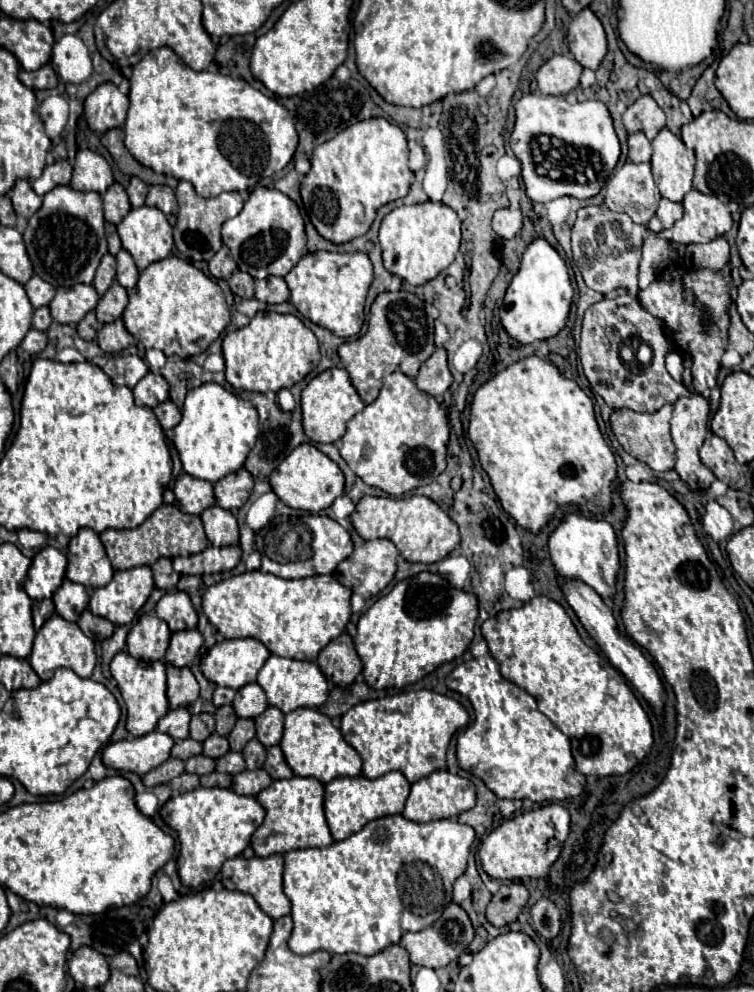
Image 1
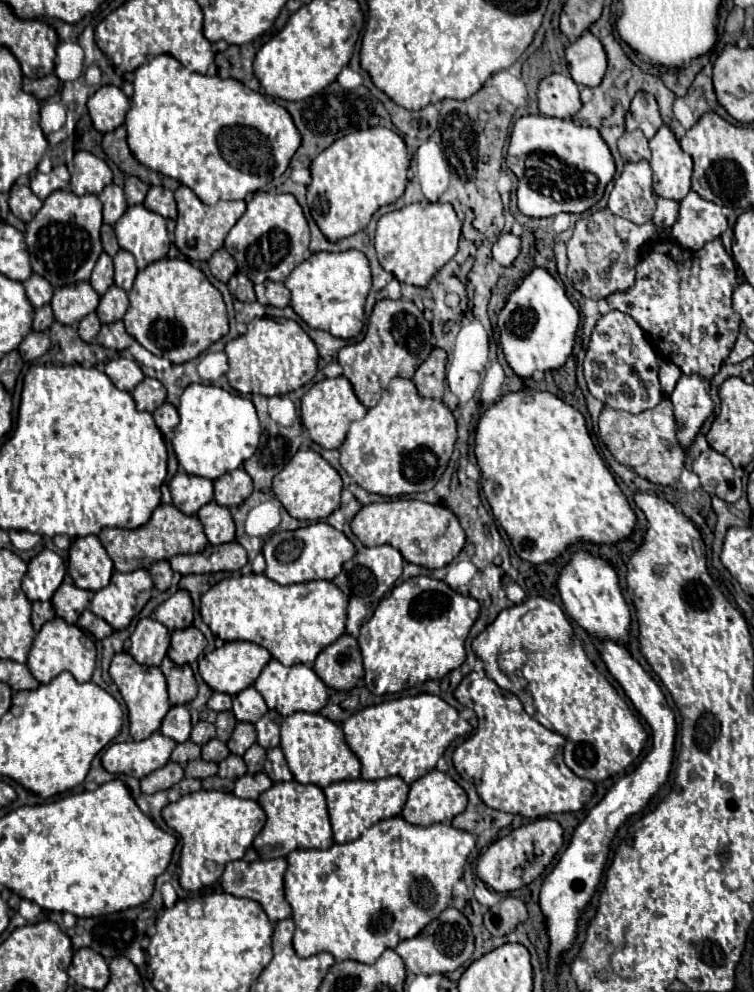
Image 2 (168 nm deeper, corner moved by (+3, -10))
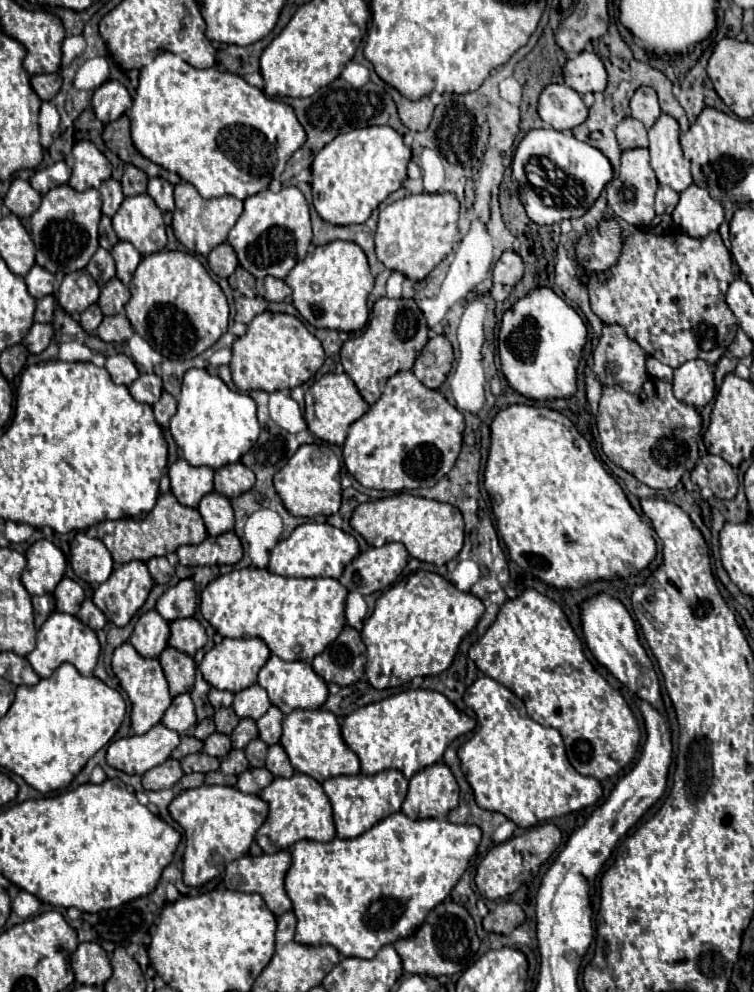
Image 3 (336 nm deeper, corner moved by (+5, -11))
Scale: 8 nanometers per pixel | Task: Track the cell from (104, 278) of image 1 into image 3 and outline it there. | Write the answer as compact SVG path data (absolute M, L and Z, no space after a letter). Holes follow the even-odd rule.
M98 247L98 251L94 253L94 257L90 259L86 271L94 277L94 281L102 289L116 275L116 267L114 267L114 259L112 259L110 251Z

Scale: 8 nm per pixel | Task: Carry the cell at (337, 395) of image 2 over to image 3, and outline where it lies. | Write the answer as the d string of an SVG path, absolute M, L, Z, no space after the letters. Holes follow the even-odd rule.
M326 373L324 377L320 377L318 381L312 383L312 387L306 391L304 395L304 419L306 419L306 425L308 429L322 441L328 441L332 445L338 445L342 447L344 439L346 439L346 431L348 427L360 419L366 411L368 411L368 403L360 397L354 381L342 373L342 375L336 375L336 373Z

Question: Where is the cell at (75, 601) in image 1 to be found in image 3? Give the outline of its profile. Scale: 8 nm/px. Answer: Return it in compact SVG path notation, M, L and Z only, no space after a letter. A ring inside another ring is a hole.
M64 577L58 583L58 587L54 589L54 599L56 599L56 609L60 613L76 615L80 605L82 605L82 601L84 601L84 589L76 581Z

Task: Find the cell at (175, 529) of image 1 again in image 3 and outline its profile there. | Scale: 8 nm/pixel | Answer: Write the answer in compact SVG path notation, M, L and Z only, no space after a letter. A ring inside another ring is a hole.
M172 493L160 495L154 509L144 519L118 519L118 521L102 521L96 525L96 537L108 547L116 565L124 565L130 561L148 561L152 557L166 557L176 553L182 545L198 545L208 533L198 509L182 507Z

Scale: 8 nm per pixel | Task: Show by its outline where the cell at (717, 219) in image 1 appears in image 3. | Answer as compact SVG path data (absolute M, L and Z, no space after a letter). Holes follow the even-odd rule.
M690 185L680 193L680 201L672 213L676 227L694 239L706 237L725 221L724 209L706 189Z

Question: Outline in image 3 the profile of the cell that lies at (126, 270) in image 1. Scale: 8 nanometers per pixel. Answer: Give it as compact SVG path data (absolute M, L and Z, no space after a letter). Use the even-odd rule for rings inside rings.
M120 241L110 253L116 261L116 277L124 285L128 285L134 271L136 271L136 267L138 267L138 263L140 263L140 259L142 259L142 255L134 249L132 243L126 243L126 241Z

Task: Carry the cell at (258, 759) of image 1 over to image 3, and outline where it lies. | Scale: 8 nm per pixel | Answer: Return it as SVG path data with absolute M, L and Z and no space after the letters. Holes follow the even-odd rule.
M254 739L246 749L246 759L250 763L250 767L262 767L264 761L266 761L266 753L268 753L268 745L262 743L260 739Z

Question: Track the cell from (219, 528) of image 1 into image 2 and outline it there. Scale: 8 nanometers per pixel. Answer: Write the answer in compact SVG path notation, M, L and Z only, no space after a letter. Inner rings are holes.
M208 502L198 510L198 518L210 544L224 544L234 540L234 520L226 506Z

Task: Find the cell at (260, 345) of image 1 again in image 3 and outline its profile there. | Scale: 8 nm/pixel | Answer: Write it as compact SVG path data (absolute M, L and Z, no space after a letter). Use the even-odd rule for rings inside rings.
M264 311L252 319L246 335L238 337L232 345L232 381L240 391L280 391L292 389L316 375L324 363L322 343L304 327L304 323L286 313Z

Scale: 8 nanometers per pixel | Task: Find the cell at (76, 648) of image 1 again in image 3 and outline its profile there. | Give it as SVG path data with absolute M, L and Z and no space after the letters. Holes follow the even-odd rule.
M56 611L40 627L36 649L28 655L28 661L34 667L34 671L38 673L38 677L42 677L42 679L50 677L54 673L54 669L60 667L62 663L70 663L78 669L80 675L90 677L94 673L98 655L100 655L100 643L96 639L96 633L90 627L86 627L78 617Z

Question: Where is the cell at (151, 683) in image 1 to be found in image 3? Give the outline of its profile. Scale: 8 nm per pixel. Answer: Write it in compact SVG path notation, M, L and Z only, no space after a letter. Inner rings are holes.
M124 643L112 655L112 671L118 677L120 687L126 691L126 695L132 703L132 713L130 713L132 731L136 735L144 735L146 731L150 731L154 725L160 723L162 715L166 713L166 709L172 703L162 667L160 667L158 659L144 659L142 655L138 655L138 651L130 643Z

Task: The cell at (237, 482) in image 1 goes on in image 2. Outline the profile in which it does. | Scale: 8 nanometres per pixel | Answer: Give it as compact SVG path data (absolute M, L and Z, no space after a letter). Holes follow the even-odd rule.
M236 468L214 480L214 500L220 506L238 506L252 494L252 478L244 468Z

